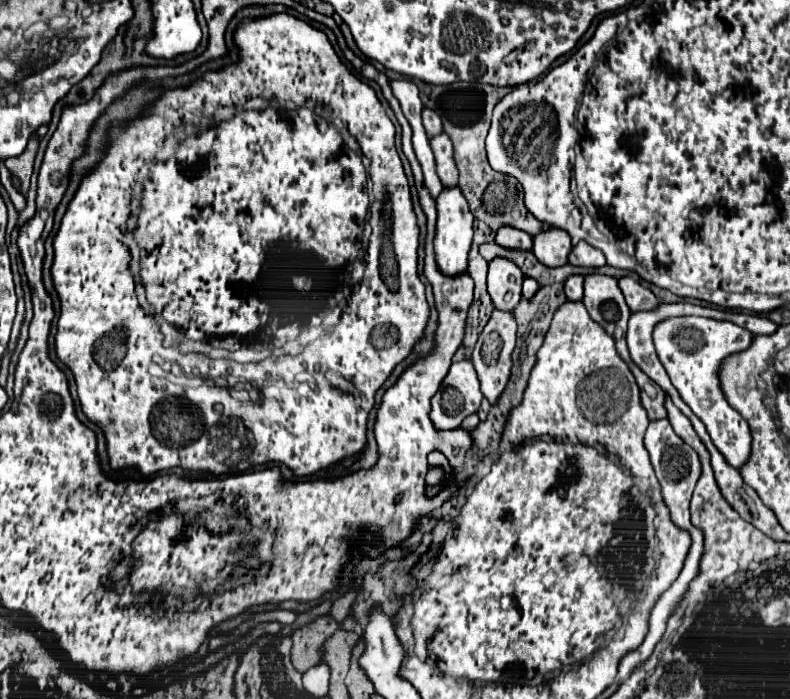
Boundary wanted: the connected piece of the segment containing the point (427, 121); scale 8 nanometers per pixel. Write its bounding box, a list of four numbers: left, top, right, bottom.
[422,109,442,139]

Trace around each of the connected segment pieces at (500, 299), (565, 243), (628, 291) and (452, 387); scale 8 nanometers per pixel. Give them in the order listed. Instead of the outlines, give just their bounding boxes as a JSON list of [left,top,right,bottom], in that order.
[[488,259,522,311],[532,229,572,269],[618,277,658,313],[430,361,482,431]]

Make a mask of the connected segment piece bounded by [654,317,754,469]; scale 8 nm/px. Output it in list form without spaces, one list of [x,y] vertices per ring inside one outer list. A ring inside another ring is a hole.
[[[706,317],[666,319],[654,329],[654,345],[672,385],[682,395],[684,403],[706,425],[712,443],[734,469],[740,469],[750,459],[752,435],[746,419],[726,401],[726,395],[720,387],[720,365],[726,357],[746,351],[752,345],[752,339],[754,335],[740,325]]]

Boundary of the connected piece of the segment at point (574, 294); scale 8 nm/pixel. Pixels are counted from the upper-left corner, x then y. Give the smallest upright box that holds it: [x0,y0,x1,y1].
[564,275,584,301]

